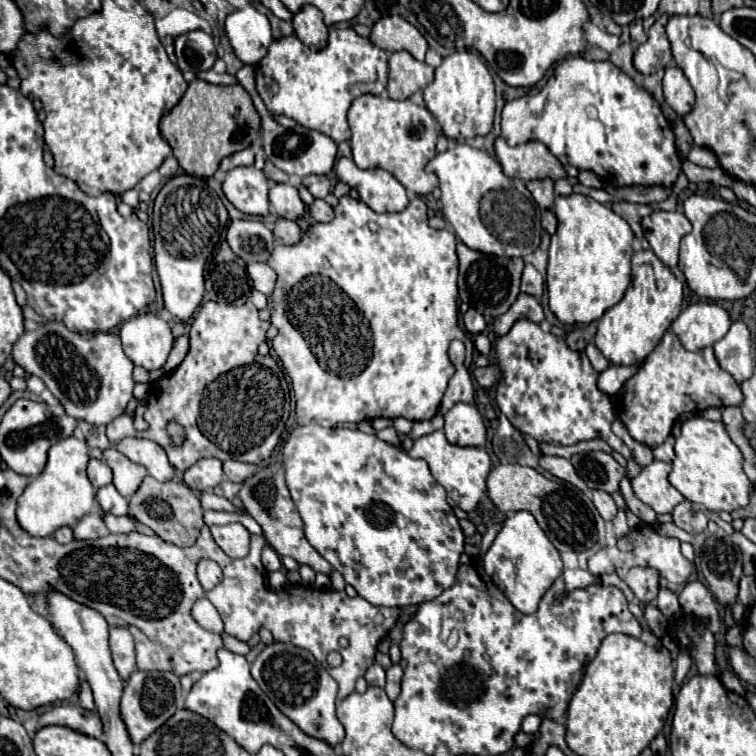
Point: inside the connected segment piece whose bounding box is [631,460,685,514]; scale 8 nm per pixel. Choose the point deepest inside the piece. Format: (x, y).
(651, 487)

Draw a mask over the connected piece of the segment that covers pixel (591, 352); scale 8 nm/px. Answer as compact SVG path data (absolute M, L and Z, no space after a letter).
M589 344L589 346L587 346L587 350L585 350L585 354L587 354L587 358L589 358L591 366L593 366L597 372L603 372L603 370L609 366L609 362L607 362L607 360L605 360L605 356L595 348L595 344Z

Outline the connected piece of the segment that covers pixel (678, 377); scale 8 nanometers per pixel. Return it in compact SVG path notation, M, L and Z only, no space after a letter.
M669 330L657 350L653 350L633 378L629 378L615 400L615 414L627 426L629 434L649 448L663 444L671 434L673 422L689 412L697 414L707 408L739 406L743 392L739 382L717 366L713 348L701 348L689 352L681 346L679 338Z

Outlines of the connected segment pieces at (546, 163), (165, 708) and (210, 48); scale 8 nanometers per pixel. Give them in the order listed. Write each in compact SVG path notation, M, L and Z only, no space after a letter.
M497 138L495 152L505 176L509 178L521 178L523 182L535 178L549 178L557 182L567 178L563 164L541 142L527 142L511 148L503 138Z
M133 672L123 690L121 698L121 716L127 726L127 732L135 744L143 742L153 734L167 718L171 718L179 708L183 708L183 688L181 678L173 672Z
M193 30L177 36L175 56L177 56L177 66L181 70L191 70L191 72L209 70L217 60L213 38L203 30Z

